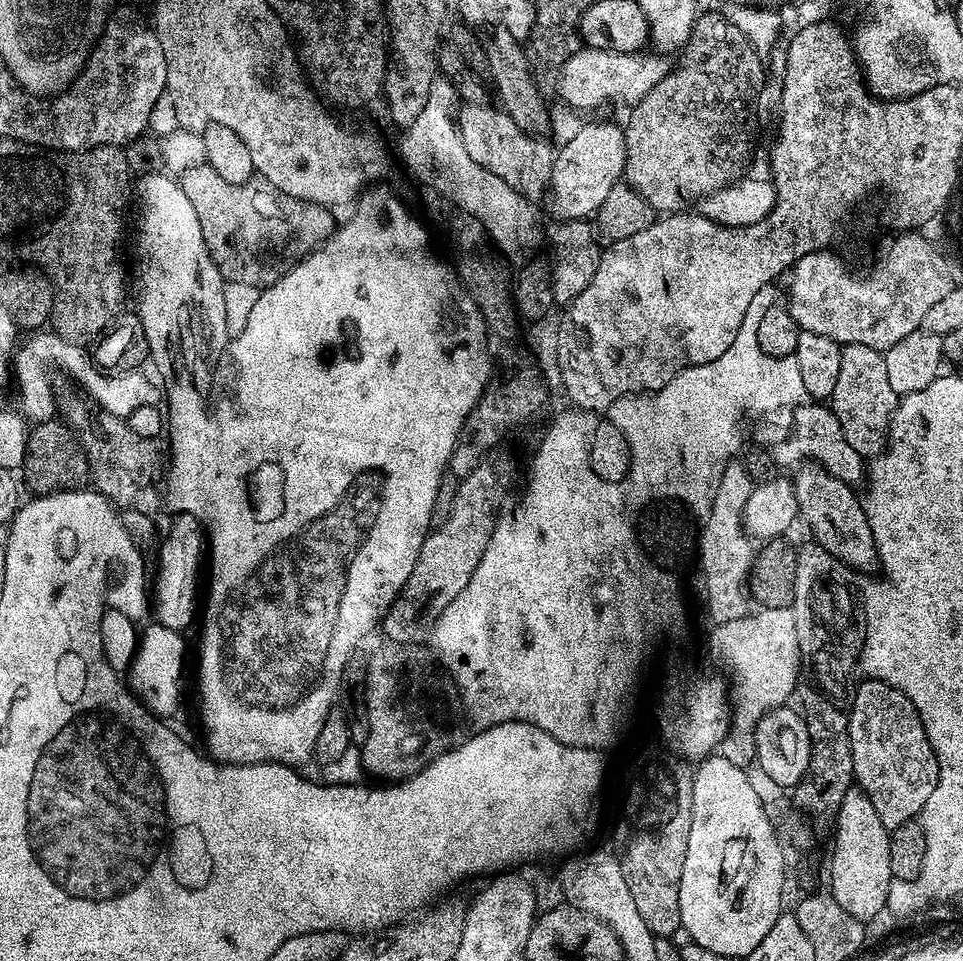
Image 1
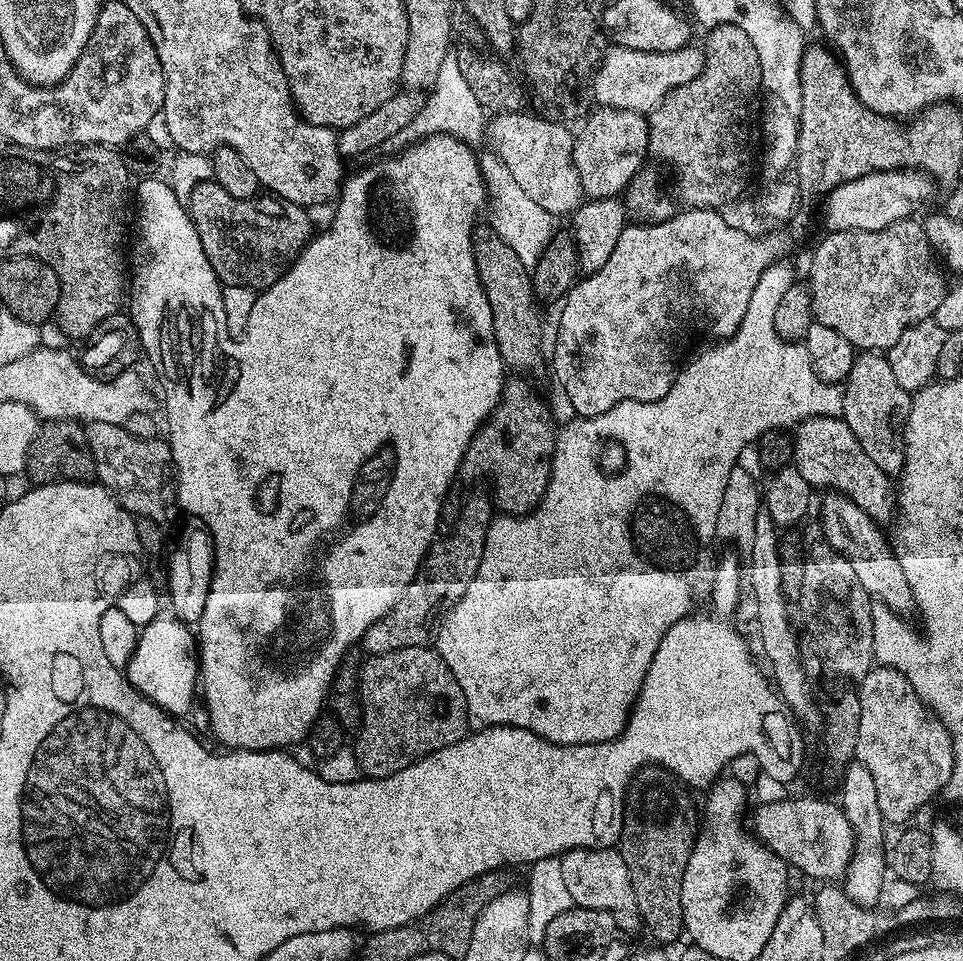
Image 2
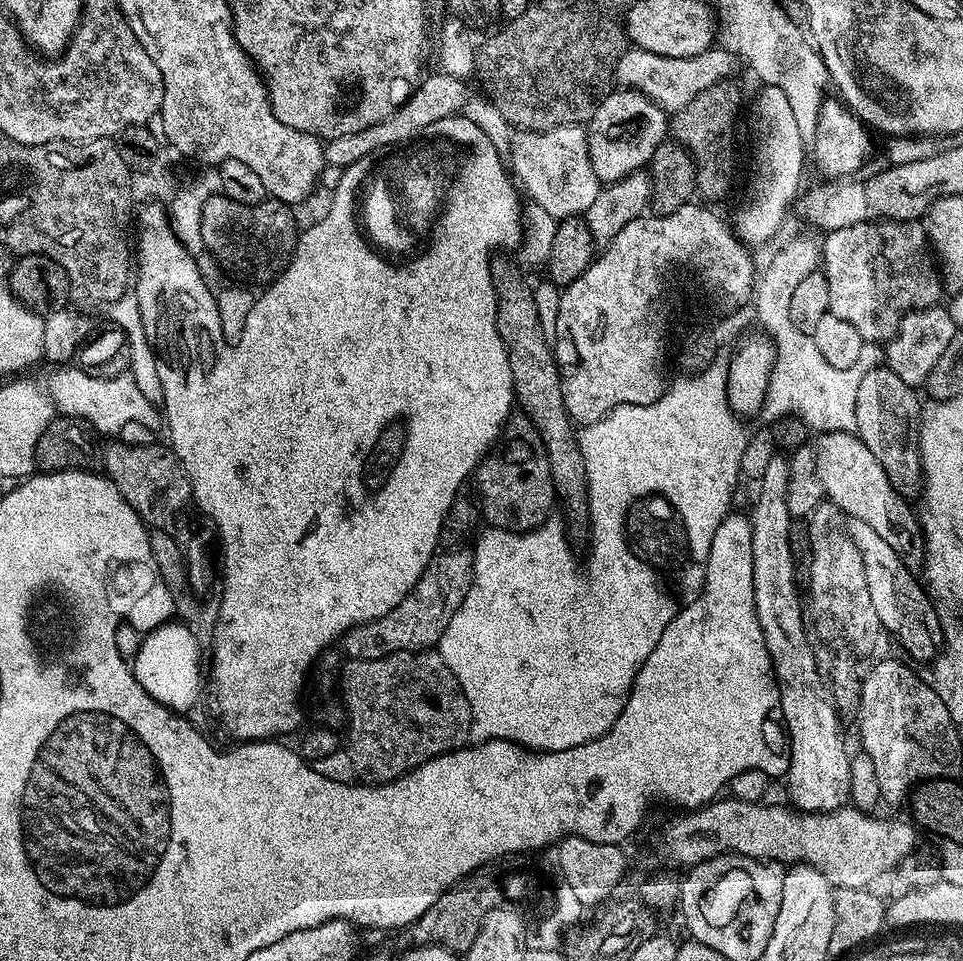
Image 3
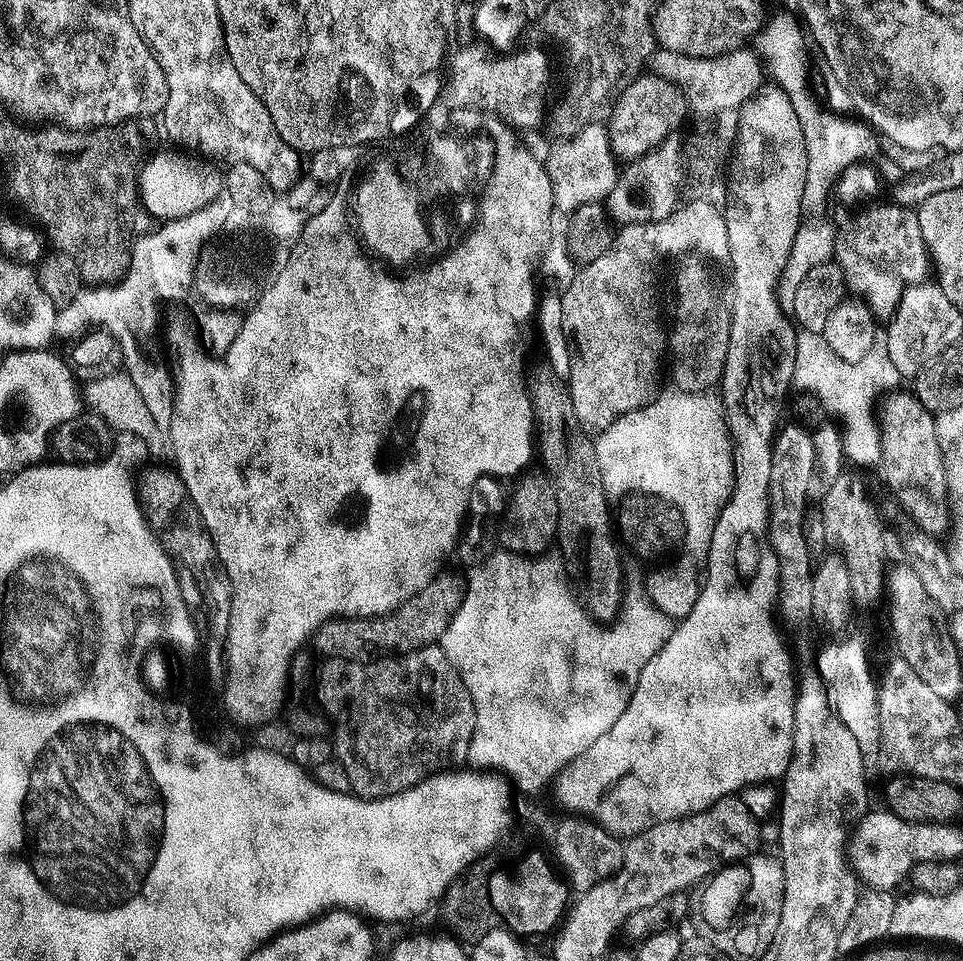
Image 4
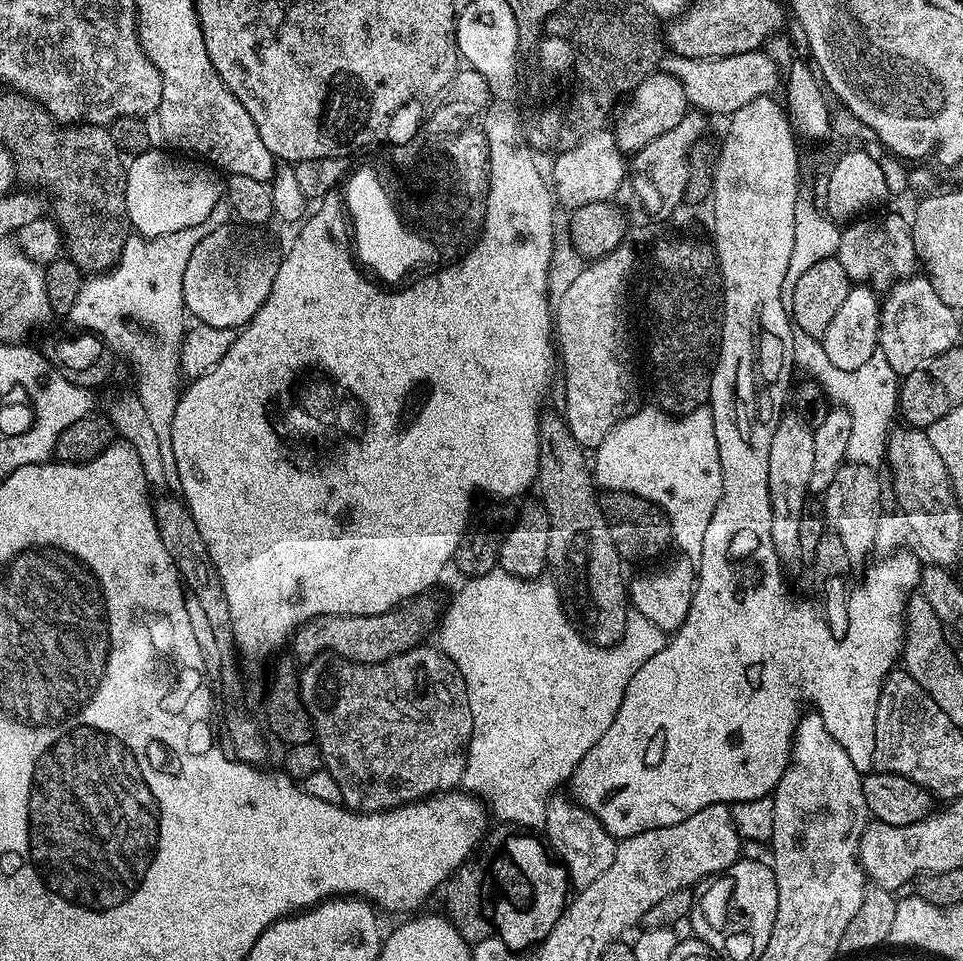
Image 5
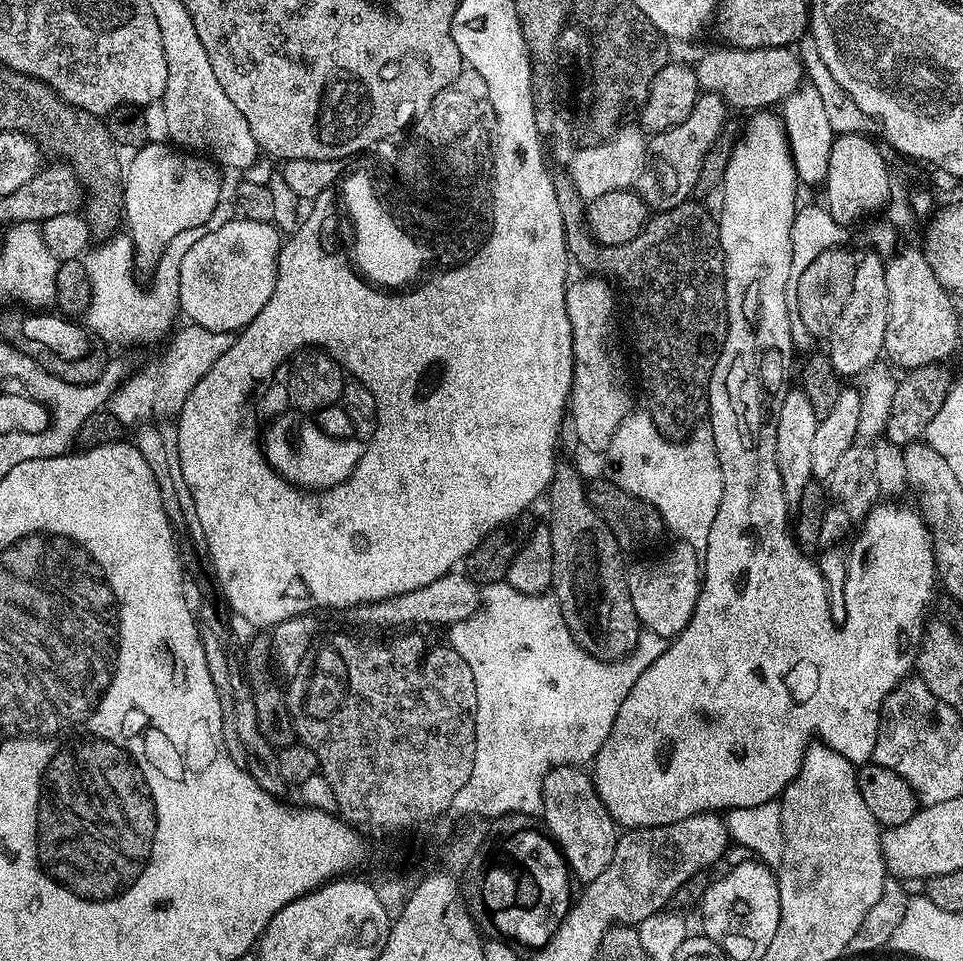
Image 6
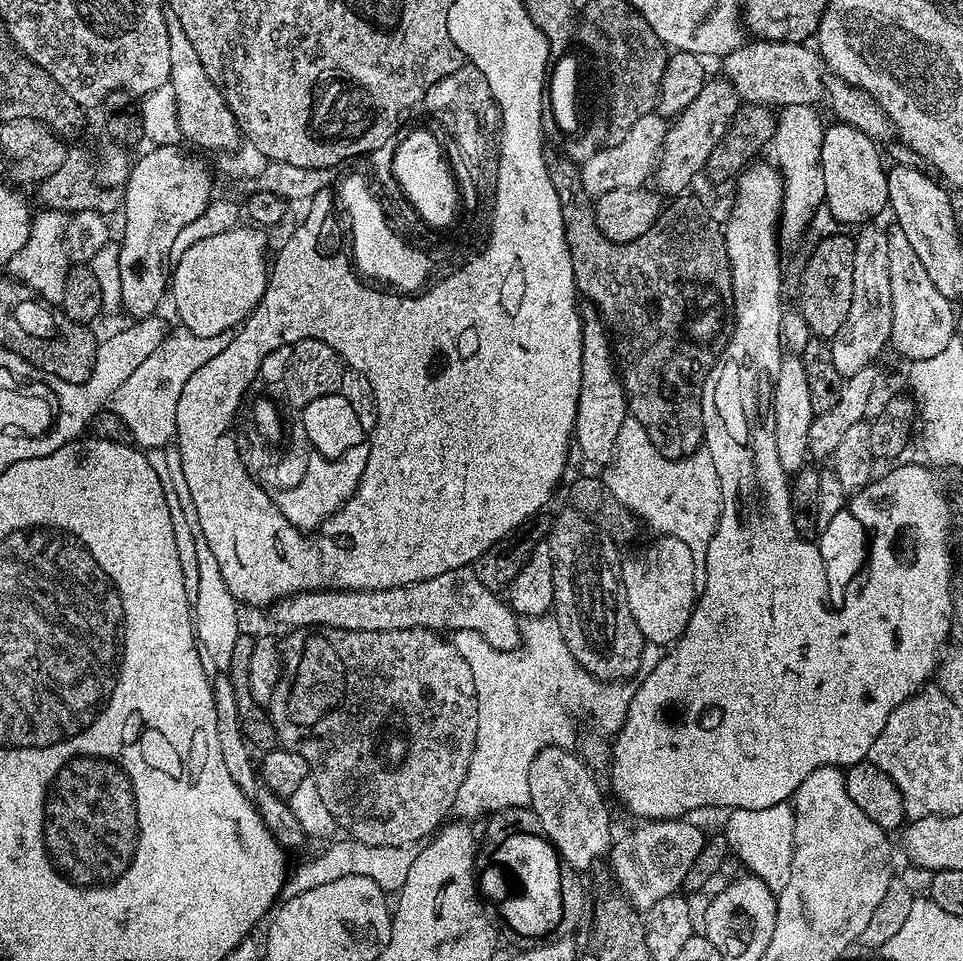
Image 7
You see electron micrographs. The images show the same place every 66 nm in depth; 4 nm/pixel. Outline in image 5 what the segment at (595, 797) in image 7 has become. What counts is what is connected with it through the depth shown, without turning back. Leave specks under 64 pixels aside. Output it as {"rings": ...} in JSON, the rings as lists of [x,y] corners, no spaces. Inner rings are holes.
{"rings":[[[549,799],[544,828],[548,832],[547,839],[552,839],[551,847],[558,857],[559,863],[563,864],[568,879],[577,889],[590,886],[594,878],[598,878],[606,870],[610,870],[610,862],[614,862],[616,853],[617,837],[611,836],[600,824],[600,819],[596,817],[589,808],[576,803],[575,799],[568,800]]]}

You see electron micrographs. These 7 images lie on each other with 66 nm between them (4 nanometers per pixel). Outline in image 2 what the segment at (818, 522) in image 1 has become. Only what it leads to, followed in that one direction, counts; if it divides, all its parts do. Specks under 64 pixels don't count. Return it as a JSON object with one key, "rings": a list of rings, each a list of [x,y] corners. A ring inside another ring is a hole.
{"rings":[[[829,491],[828,497],[820,504],[819,525],[824,536],[854,566],[854,574],[858,574],[858,582],[868,591],[873,601],[885,604],[890,611],[897,614],[911,613],[916,606],[910,586],[906,582],[906,574],[902,574],[902,566],[898,562],[893,545],[883,536],[881,525],[868,516],[867,512],[856,505],[850,497],[838,491]]]}

